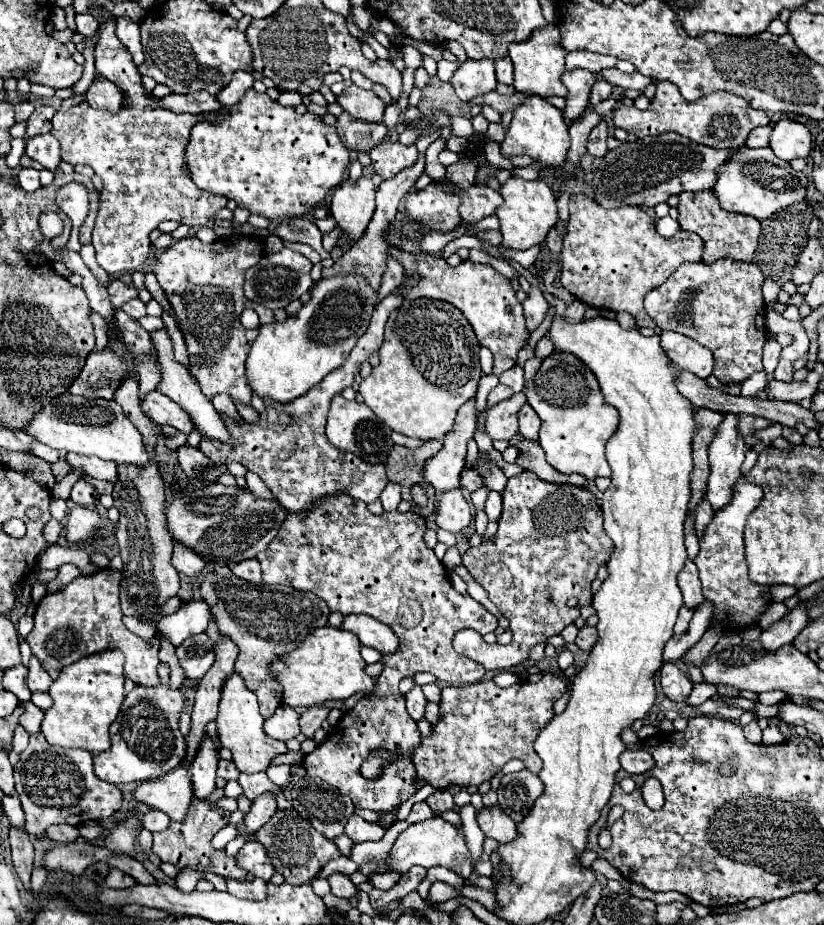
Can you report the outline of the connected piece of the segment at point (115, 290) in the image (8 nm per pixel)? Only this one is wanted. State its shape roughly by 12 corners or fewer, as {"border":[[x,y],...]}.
{"border":[[112,280],[108,286],[110,302],[122,308],[128,300],[138,296],[134,286],[122,280]]}

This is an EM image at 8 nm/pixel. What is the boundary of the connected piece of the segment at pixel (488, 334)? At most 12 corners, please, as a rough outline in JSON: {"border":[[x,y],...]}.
{"border":[[390,248],[424,282],[404,298],[456,306],[499,376],[528,332],[510,280],[488,264]]}

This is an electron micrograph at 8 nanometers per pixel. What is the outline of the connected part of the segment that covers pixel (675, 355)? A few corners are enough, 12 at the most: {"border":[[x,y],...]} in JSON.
{"border":[[662,332],[660,346],[682,370],[708,378],[712,352],[676,332]]}

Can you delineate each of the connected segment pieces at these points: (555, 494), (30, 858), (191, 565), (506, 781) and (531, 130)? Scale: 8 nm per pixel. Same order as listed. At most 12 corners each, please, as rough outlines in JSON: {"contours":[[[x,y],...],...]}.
{"contours":[[[508,480],[494,542],[462,562],[510,620],[454,650],[528,660],[592,604],[614,544],[582,486]],[[10,828],[14,870],[30,890],[34,848],[26,830]],[[174,546],[172,566],[194,576],[206,566],[198,554]],[[528,770],[504,774],[498,804],[518,824],[542,792]],[[542,96],[514,108],[502,156],[566,162],[568,124]]]}

